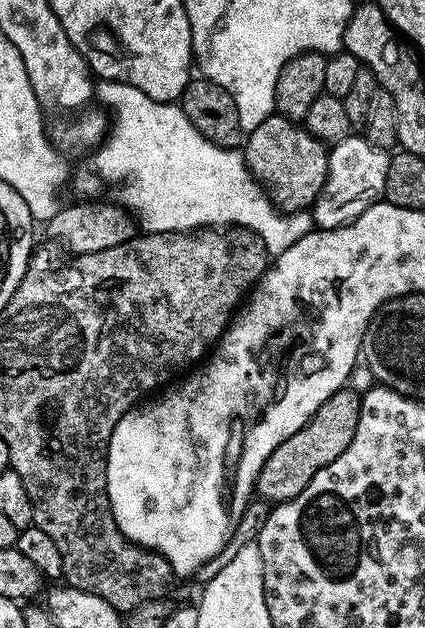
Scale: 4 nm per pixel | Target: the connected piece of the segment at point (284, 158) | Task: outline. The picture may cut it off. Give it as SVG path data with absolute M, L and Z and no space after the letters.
M275 112L245 135L244 157L250 173L261 182L262 189L279 210L306 212L313 207L328 176L330 150L327 143L312 137L305 125Z

